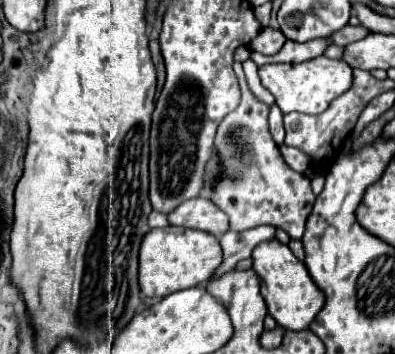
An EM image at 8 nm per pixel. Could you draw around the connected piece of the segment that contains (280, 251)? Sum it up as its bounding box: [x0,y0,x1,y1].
[252,239,324,331]

